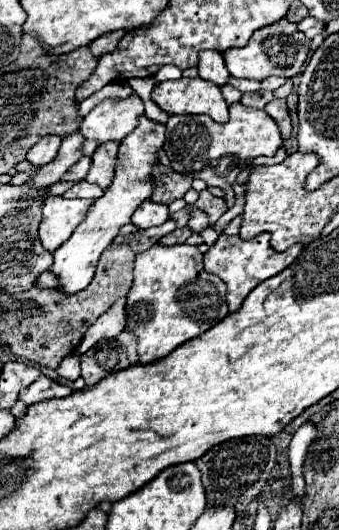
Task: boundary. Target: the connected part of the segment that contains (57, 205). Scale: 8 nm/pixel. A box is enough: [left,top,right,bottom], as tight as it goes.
[39,195,93,253]

